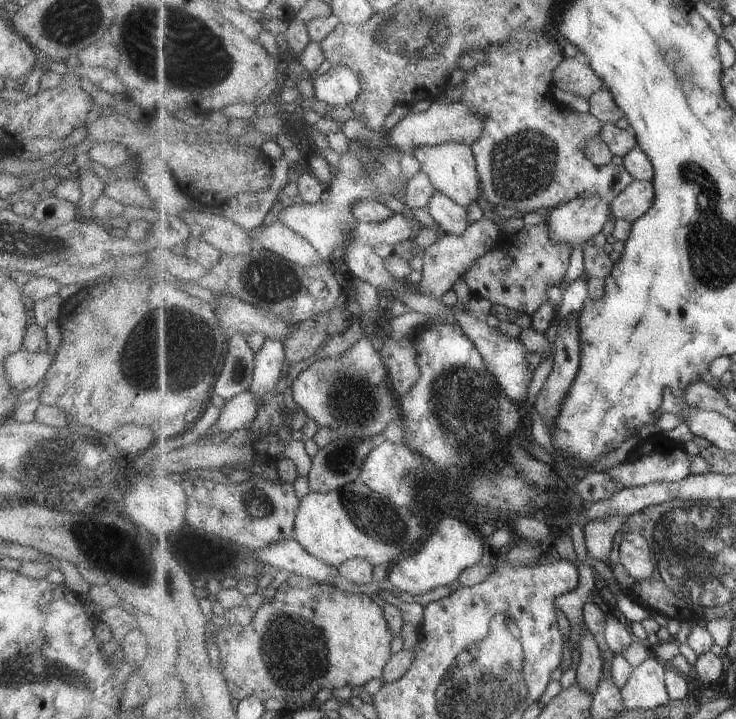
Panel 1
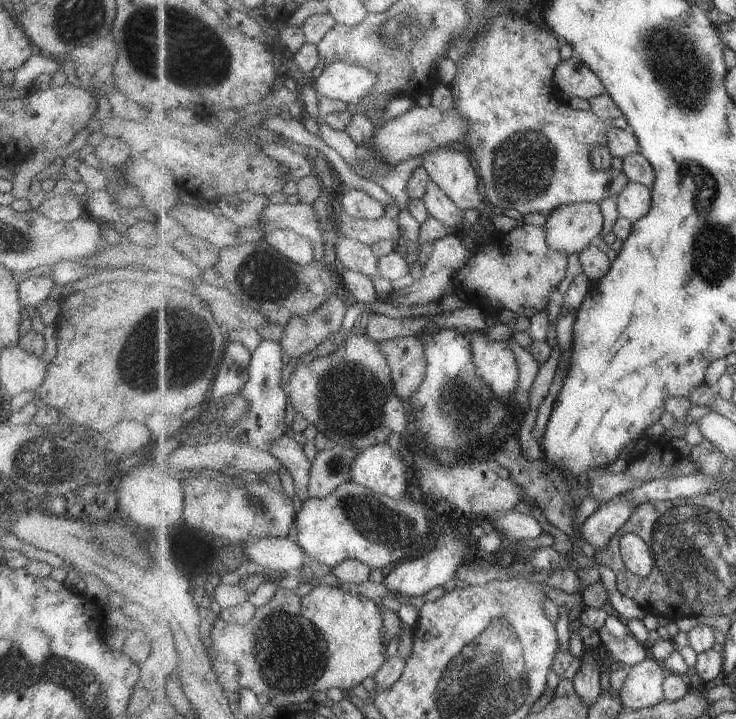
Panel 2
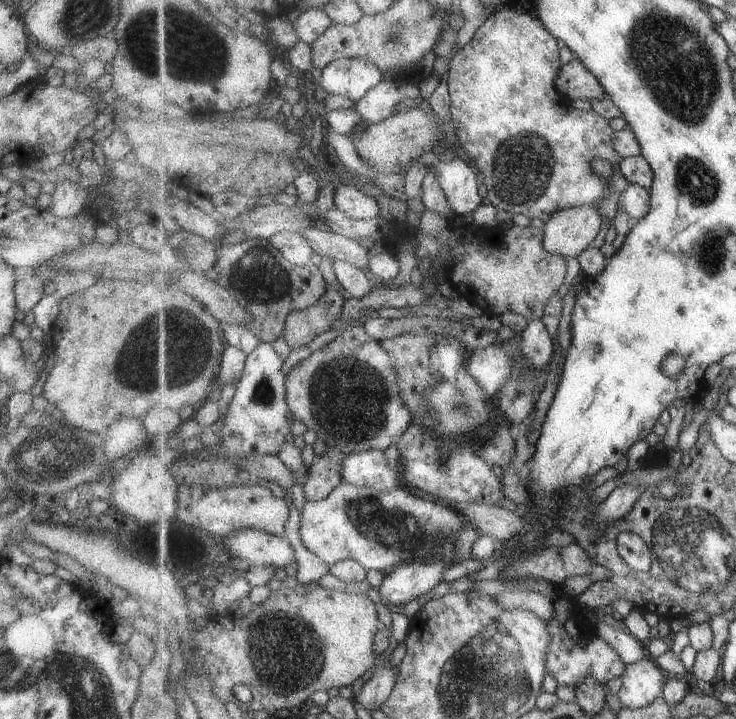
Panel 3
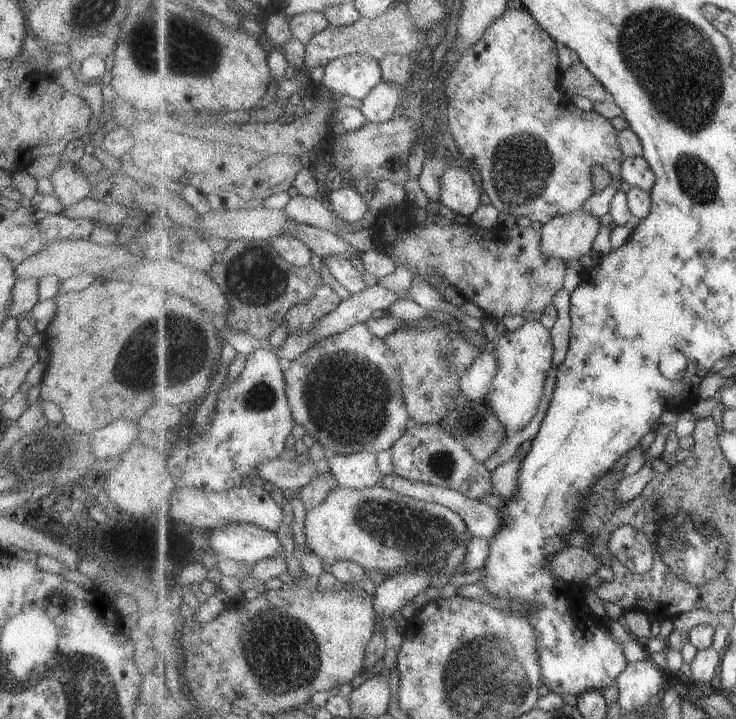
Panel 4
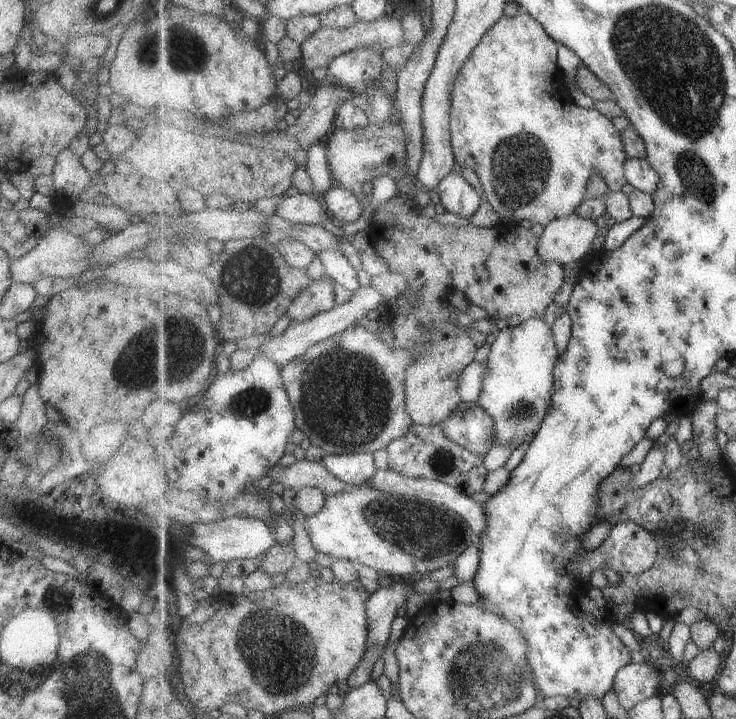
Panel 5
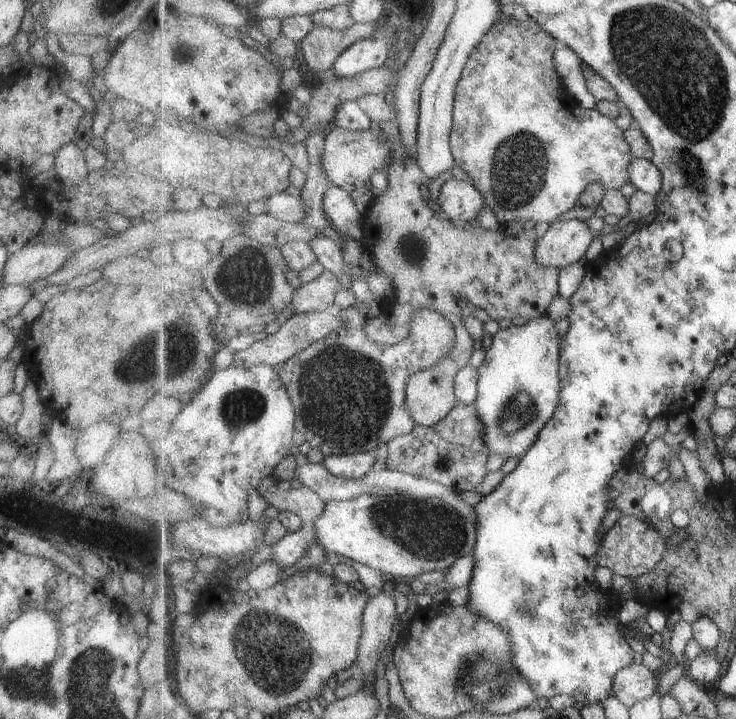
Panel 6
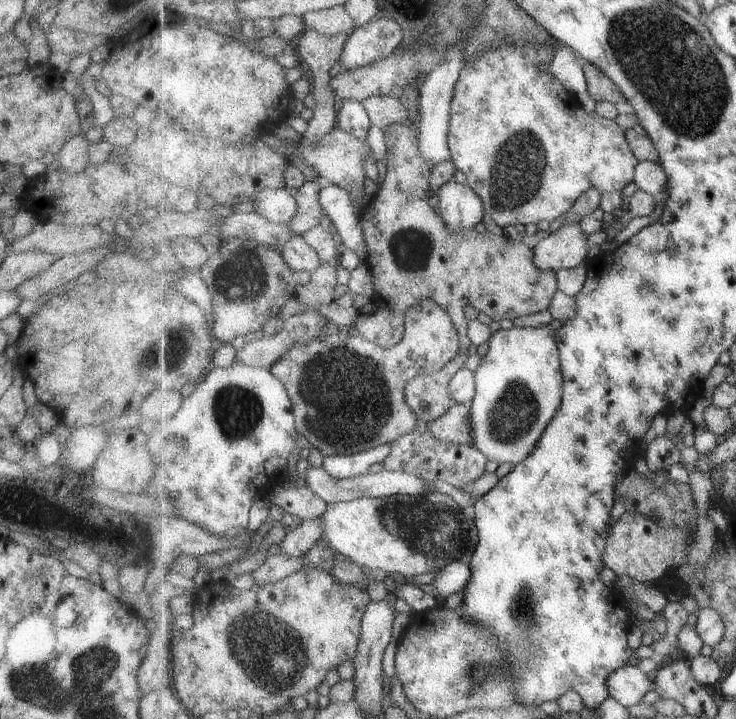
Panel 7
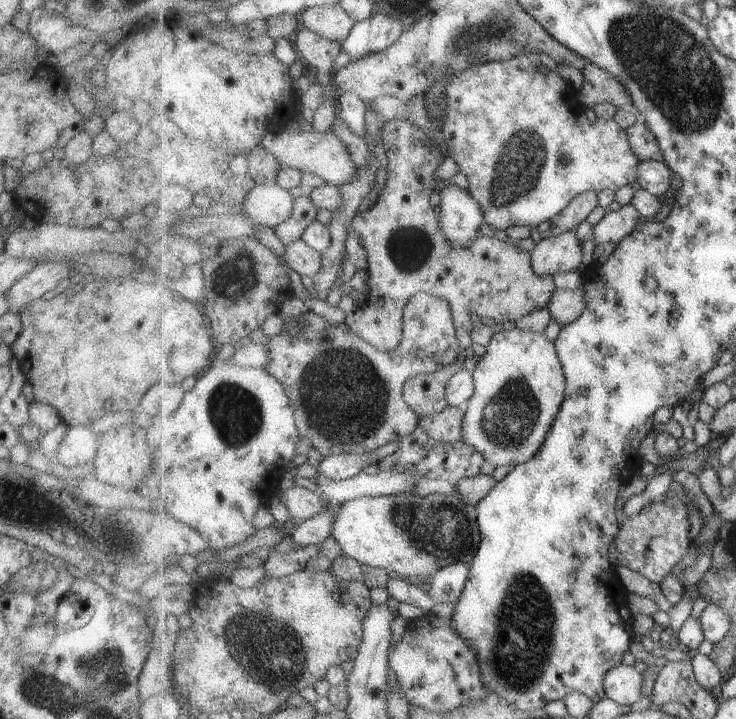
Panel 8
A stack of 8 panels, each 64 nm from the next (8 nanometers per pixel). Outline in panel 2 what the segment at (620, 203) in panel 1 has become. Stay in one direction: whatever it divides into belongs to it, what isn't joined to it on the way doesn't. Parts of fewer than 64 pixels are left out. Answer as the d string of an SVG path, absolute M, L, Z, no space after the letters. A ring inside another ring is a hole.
M630 182L618 195L617 207L612 216L625 217L635 222L644 217L651 207L652 188Z

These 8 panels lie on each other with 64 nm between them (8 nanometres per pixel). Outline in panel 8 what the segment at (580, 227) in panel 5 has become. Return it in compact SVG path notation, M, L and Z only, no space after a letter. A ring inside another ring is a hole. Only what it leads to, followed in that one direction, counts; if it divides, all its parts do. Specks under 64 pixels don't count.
M576 228L572 230L565 230L561 234L551 235L548 238L541 239L532 253L532 266L539 276L557 275L559 272L575 271L581 262L583 262L583 242L579 242Z

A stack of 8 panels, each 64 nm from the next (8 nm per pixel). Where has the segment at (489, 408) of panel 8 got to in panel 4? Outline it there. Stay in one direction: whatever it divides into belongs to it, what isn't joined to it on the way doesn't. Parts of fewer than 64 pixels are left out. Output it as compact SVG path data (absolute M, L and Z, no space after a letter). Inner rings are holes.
M532 320L515 331L505 331L495 339L494 355L499 361L496 378L489 385L486 400L504 424L507 434L515 434L523 430L539 412L539 404L545 392L547 372L553 368L553 336L550 328L542 321Z

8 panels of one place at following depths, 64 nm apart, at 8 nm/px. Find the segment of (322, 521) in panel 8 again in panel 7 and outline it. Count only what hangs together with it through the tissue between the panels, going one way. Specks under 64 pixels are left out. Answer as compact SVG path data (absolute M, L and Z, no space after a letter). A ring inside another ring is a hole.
M321 519L303 521L280 542L280 552L285 558L305 556L315 544L325 539L325 528Z

